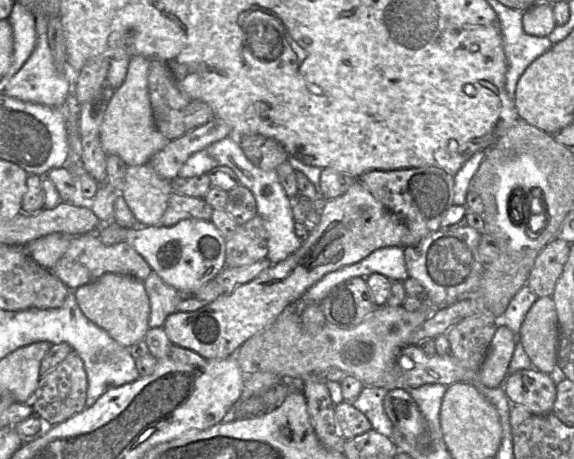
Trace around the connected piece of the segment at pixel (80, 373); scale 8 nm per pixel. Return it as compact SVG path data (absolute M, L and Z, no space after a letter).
M72 350L61 363L40 378L30 403L34 414L46 426L53 426L68 420L84 410L86 407L87 389L88 378L84 362L78 353Z

